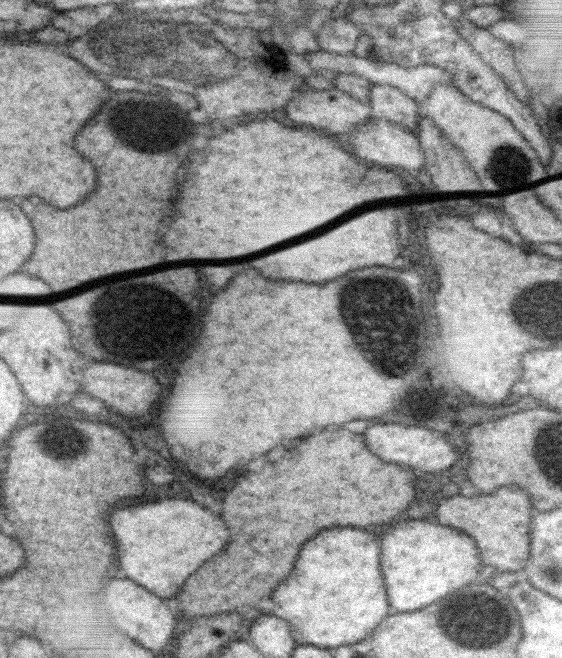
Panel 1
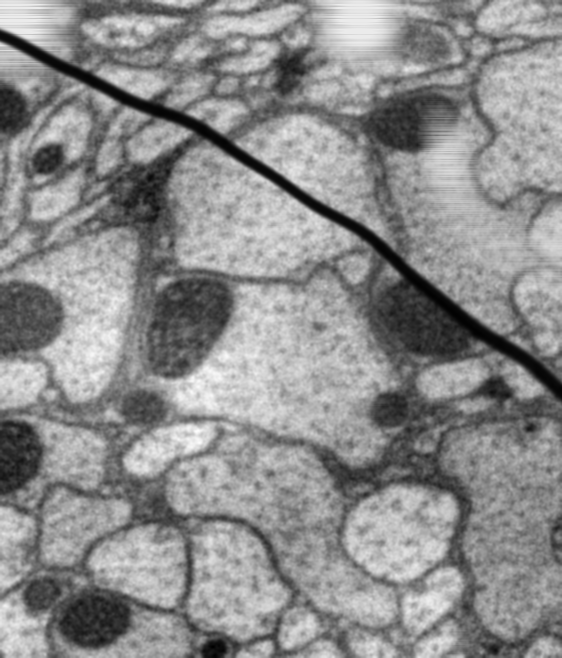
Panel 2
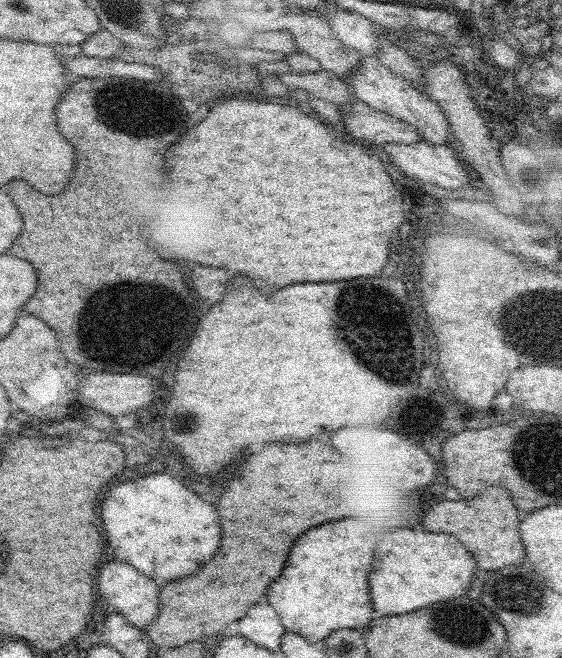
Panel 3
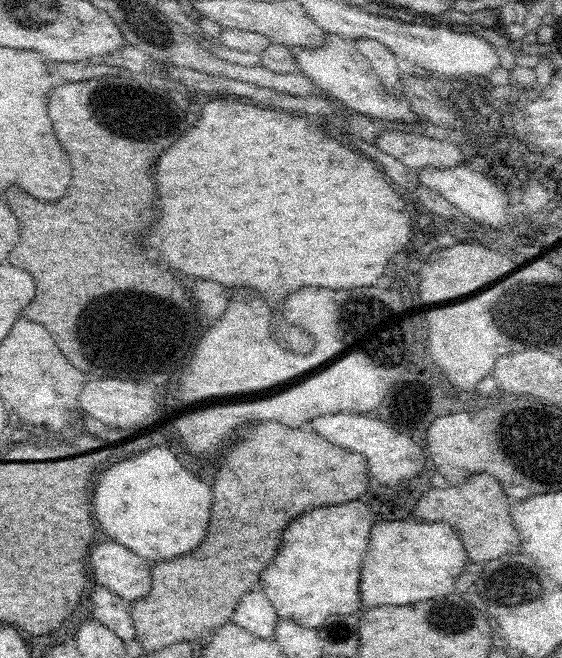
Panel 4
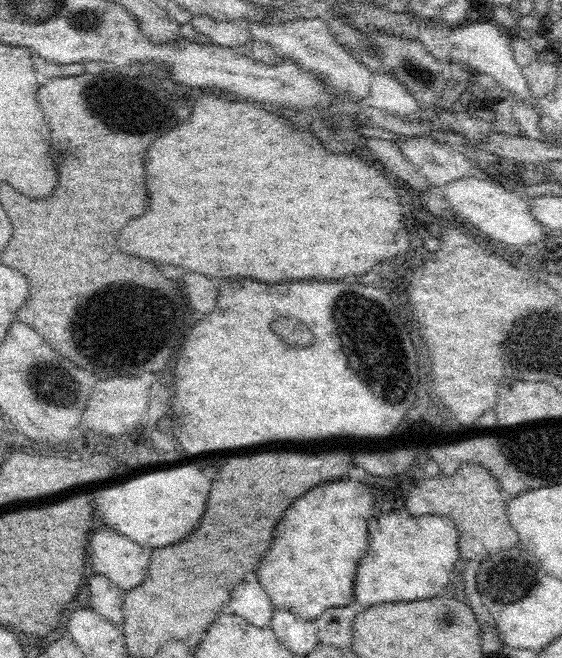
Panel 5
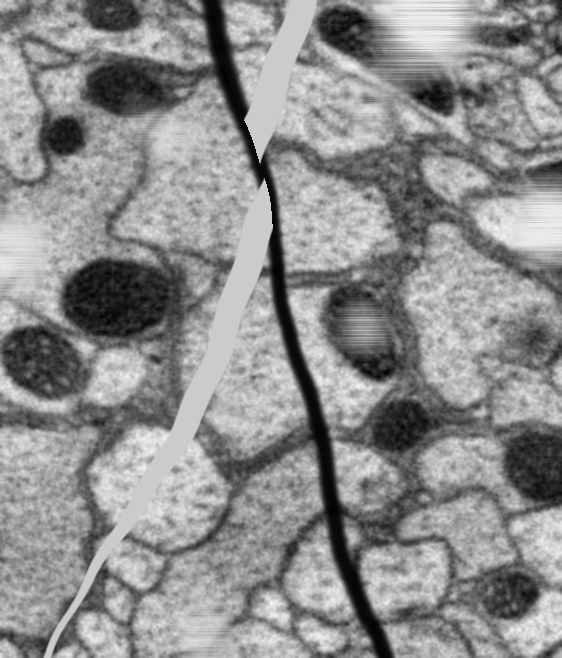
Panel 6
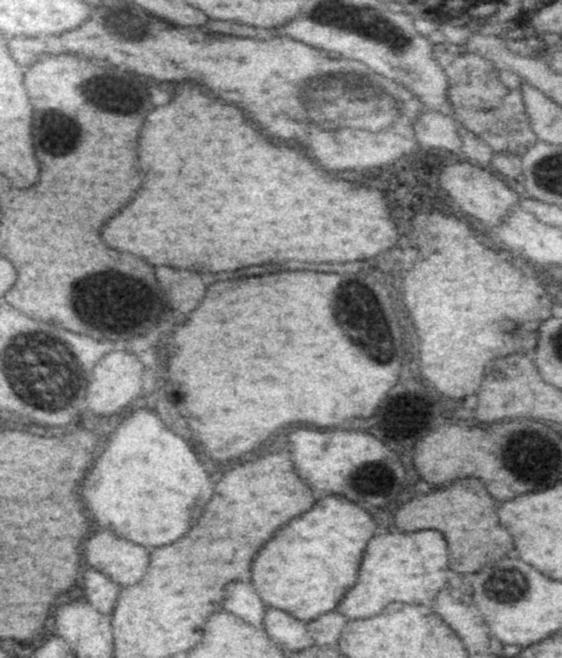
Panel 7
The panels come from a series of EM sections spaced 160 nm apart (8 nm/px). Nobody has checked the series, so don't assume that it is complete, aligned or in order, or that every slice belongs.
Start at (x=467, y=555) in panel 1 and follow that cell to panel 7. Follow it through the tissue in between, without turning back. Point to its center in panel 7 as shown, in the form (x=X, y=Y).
(x=412, y=568)

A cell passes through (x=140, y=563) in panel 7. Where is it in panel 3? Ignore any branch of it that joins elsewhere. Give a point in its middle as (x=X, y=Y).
(x=135, y=595)

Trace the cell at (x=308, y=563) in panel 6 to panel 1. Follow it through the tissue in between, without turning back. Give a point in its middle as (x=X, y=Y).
(x=335, y=597)

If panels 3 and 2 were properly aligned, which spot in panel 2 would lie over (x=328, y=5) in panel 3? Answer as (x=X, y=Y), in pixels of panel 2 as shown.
(x=226, y=16)

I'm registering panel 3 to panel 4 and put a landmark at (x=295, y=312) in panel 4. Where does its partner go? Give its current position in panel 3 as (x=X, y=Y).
(x=290, y=297)

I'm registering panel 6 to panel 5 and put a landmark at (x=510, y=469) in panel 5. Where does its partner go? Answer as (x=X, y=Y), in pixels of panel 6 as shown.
(x=519, y=493)

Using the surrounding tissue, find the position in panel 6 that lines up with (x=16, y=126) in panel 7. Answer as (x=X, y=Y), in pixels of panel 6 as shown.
(x=19, y=122)

